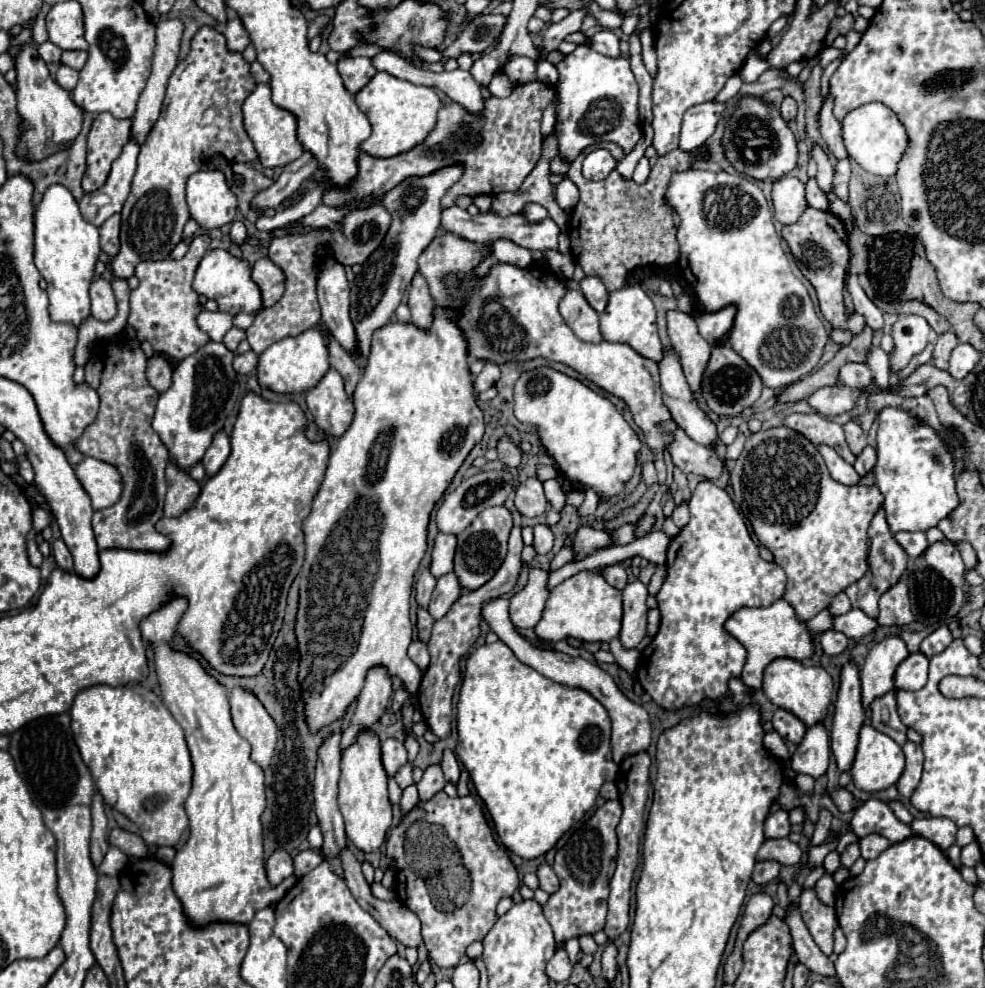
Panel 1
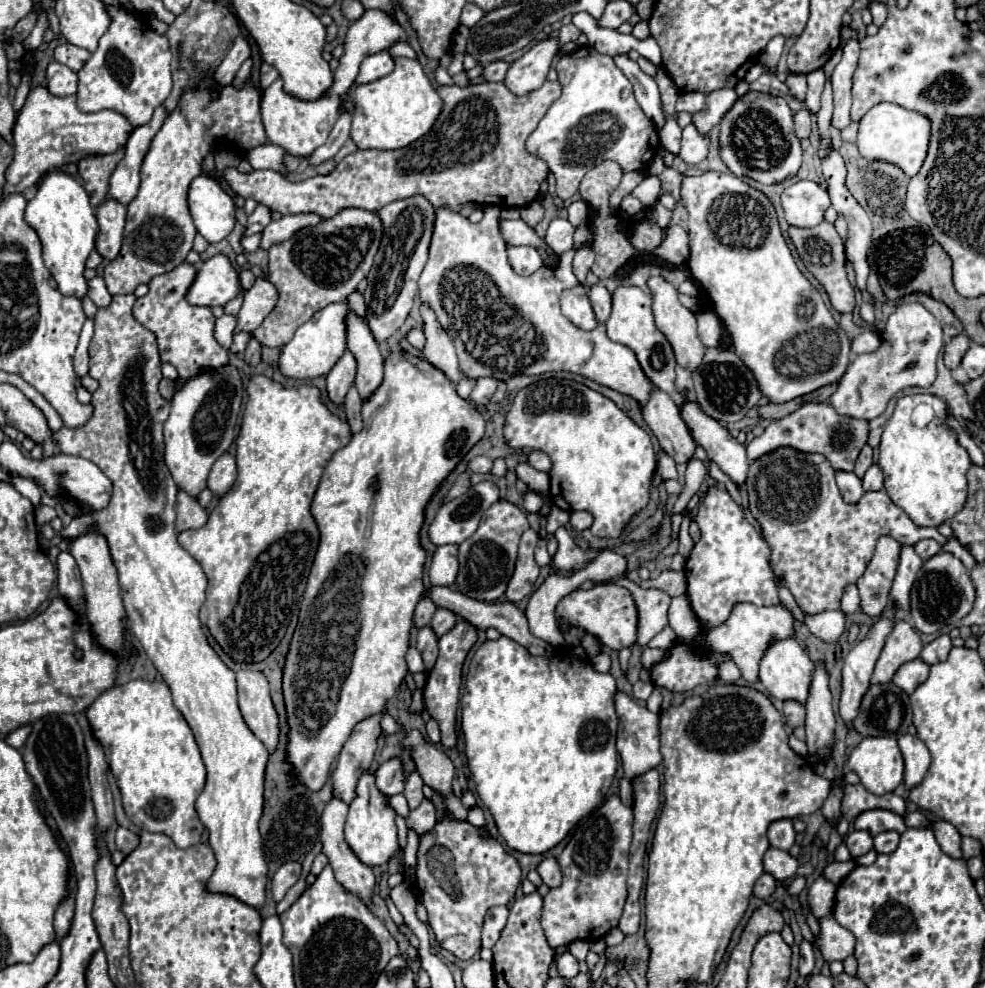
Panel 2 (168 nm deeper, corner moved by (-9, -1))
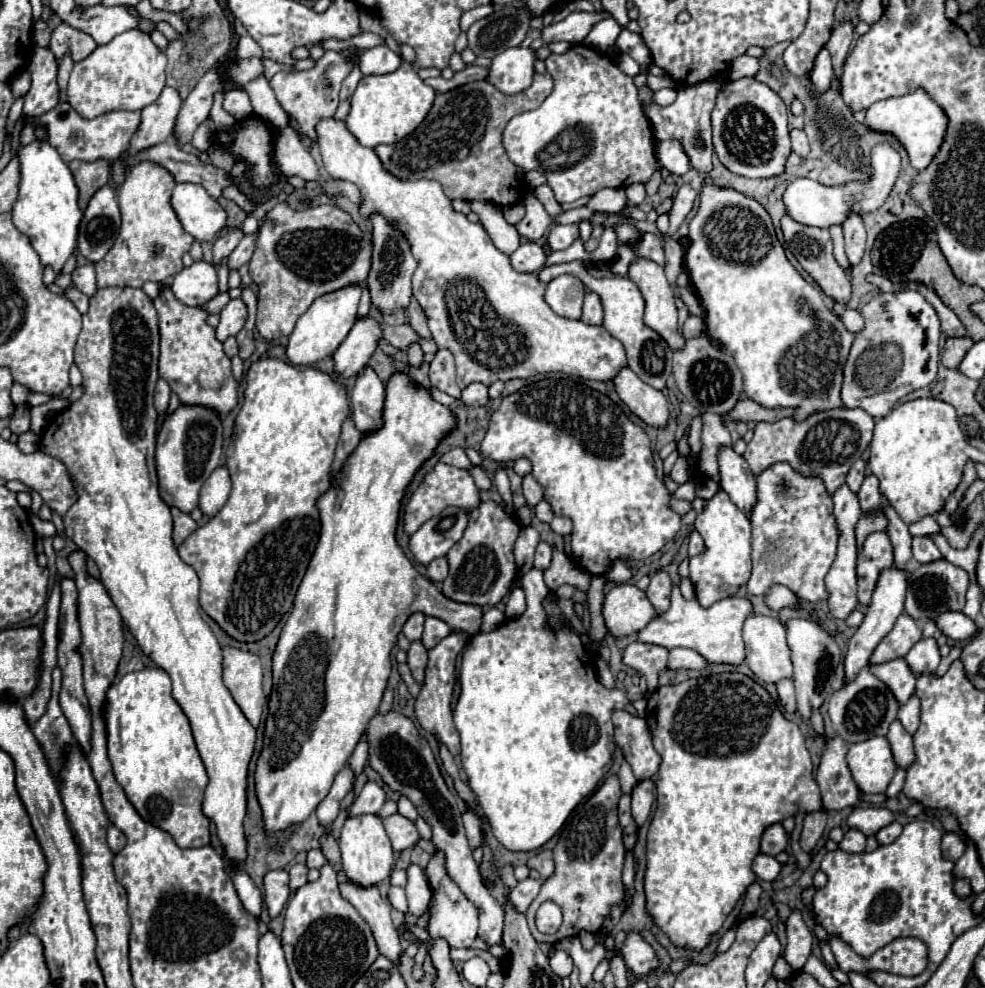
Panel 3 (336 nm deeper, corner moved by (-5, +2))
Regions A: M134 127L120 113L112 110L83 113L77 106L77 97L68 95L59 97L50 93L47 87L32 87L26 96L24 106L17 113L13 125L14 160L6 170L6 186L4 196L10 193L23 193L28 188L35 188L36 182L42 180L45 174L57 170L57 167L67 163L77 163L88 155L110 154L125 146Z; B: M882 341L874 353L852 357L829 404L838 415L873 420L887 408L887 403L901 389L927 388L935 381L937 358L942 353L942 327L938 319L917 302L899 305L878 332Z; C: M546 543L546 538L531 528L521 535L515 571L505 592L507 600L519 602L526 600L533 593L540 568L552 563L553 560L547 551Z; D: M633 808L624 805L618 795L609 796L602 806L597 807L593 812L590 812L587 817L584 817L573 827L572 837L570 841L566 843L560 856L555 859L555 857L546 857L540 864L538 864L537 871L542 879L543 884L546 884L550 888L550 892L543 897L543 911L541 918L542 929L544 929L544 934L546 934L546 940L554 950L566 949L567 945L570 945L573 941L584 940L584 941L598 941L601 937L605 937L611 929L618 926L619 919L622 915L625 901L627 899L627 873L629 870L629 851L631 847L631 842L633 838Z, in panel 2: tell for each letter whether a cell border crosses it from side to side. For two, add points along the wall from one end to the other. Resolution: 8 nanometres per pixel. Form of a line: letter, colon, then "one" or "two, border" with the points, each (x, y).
A: one
B: one
C: two, border (540, 535), (534, 548), (534, 560), (540, 567)
D: two, border (557, 859), (562, 878), (557, 886), (550, 888)

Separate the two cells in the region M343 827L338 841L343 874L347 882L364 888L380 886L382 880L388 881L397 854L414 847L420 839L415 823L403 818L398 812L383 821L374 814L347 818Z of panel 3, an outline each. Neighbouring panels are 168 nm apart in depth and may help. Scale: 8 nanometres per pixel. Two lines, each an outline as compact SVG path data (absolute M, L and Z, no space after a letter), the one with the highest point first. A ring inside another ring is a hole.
M398 812L384 819L383 826L396 854L406 848L414 847L420 839L415 823L410 822L408 818L403 818Z
M374 814L347 818L343 827L338 844L340 845L340 862L346 881L364 888L380 886L382 880L388 881L394 869L397 854L393 851L381 818L377 818Z

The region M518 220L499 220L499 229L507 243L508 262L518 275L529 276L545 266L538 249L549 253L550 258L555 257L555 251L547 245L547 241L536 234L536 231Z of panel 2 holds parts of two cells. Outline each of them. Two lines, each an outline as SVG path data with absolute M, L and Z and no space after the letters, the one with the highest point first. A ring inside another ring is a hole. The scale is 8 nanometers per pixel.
M521 218L515 221L499 220L500 233L502 233L507 244L535 247L536 250L543 249L549 253L550 258L554 258L555 251L532 228L524 223Z
M507 244L508 262L518 275L529 276L545 266L540 253L535 247Z

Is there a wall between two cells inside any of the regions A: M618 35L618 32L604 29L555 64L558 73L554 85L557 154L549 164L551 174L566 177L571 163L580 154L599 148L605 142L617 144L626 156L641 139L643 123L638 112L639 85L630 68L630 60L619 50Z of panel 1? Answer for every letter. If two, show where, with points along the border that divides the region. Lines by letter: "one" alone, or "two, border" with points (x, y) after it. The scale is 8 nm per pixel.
A: two, border (587, 43), (603, 55), (621, 55)

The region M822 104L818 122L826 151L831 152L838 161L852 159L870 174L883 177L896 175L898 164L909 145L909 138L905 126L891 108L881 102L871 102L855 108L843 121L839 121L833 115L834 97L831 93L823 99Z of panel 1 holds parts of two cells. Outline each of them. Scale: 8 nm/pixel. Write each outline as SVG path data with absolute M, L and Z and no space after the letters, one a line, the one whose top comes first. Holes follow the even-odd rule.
M828 93L826 98L823 99L822 104L818 122L821 127L822 140L826 144L826 151L831 152L838 161L848 158L842 137L841 121L833 115L834 97L831 93Z
M871 102L849 112L841 124L848 159L870 174L883 177L896 175L898 164L909 145L909 138L905 126L891 108L881 102Z

